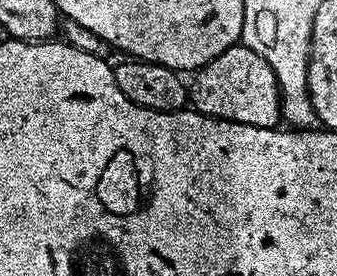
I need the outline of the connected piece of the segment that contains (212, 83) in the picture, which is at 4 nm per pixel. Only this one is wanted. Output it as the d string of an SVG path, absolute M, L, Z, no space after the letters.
M243 45L226 49L199 68L194 78L190 83L190 103L203 115L259 127L276 127L281 122L278 77L274 77L266 57L258 57L254 49Z

